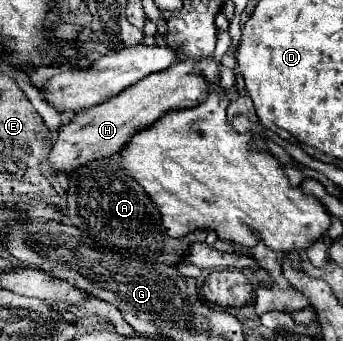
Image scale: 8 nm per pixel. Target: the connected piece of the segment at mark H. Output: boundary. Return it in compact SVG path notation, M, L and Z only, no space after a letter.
M206 58L202 62L178 62L172 64L172 68L166 68L162 72L154 72L140 82L132 84L124 92L112 96L110 100L92 106L84 112L78 112L74 120L58 130L58 136L54 140L50 162L56 170L72 172L82 164L88 164L98 158L112 156L124 148L124 144L140 130L154 124L158 118L166 116L174 110L186 110L192 106L198 106L208 96L206 80L216 82L218 80L218 64L212 58Z

